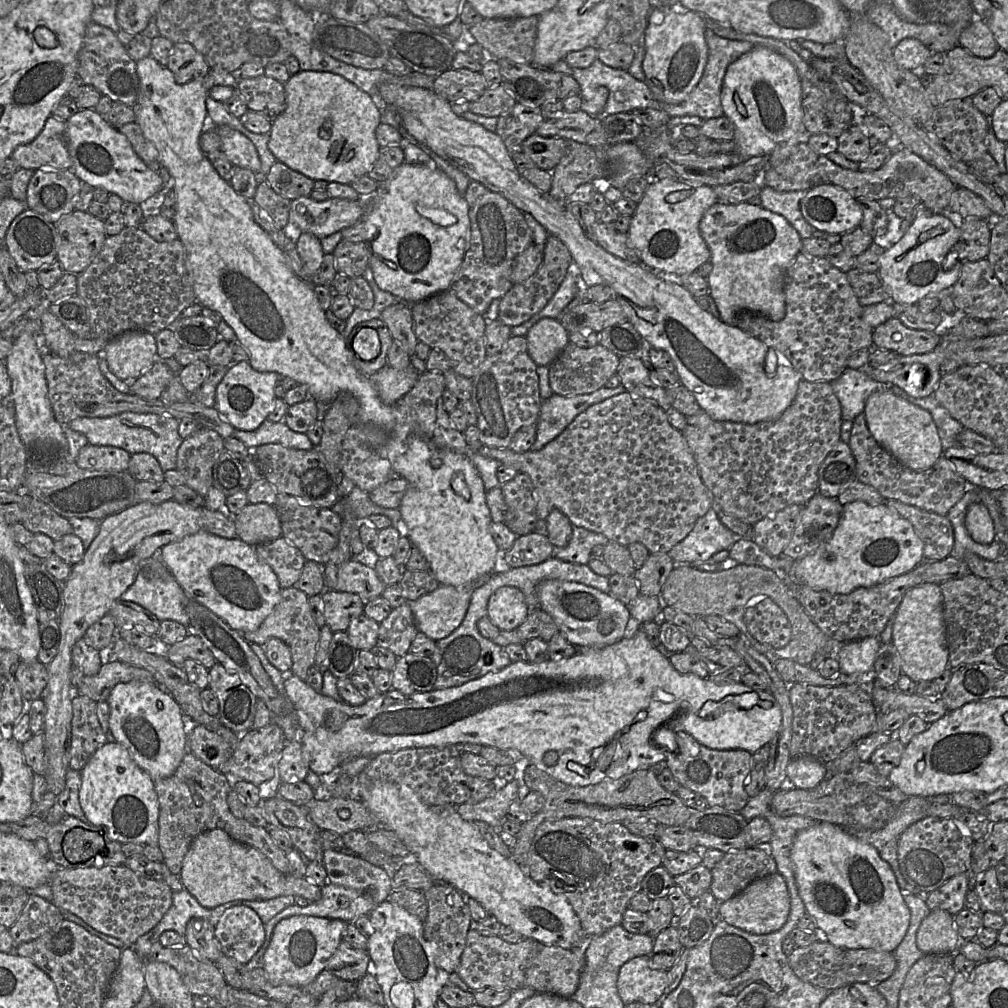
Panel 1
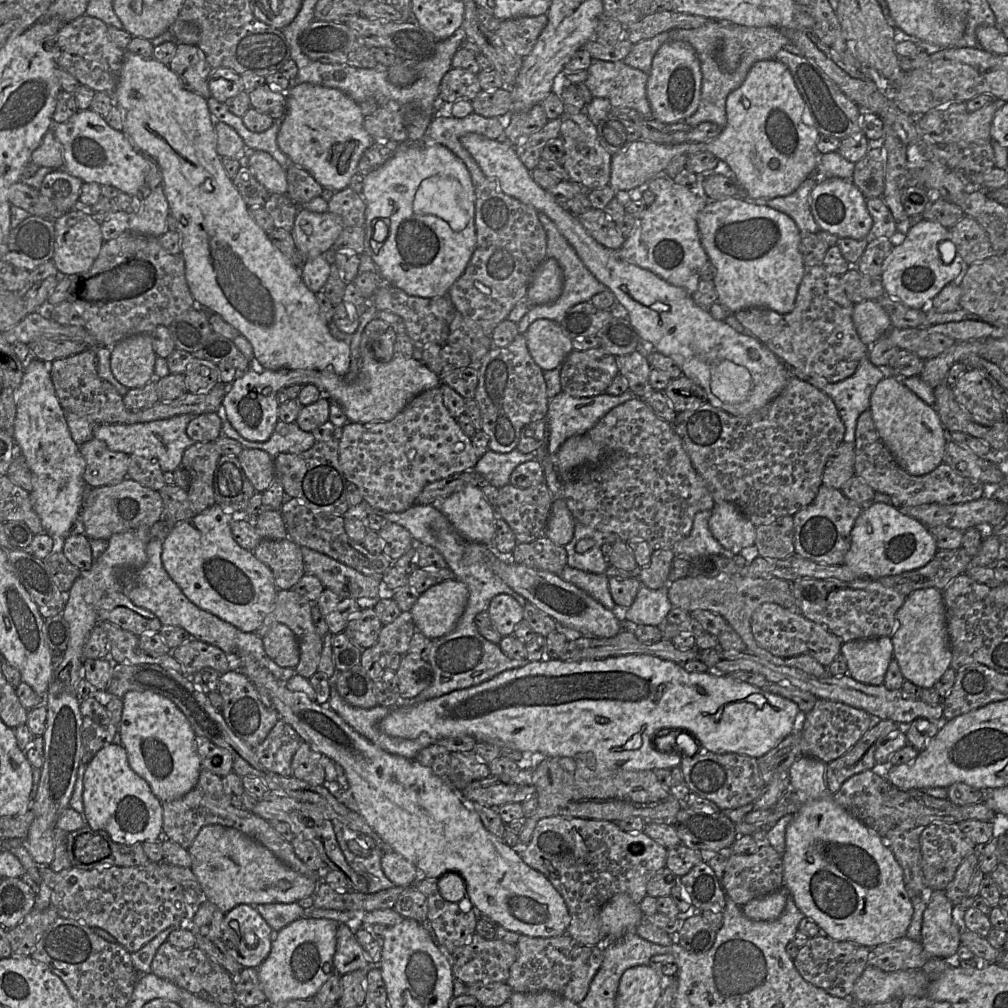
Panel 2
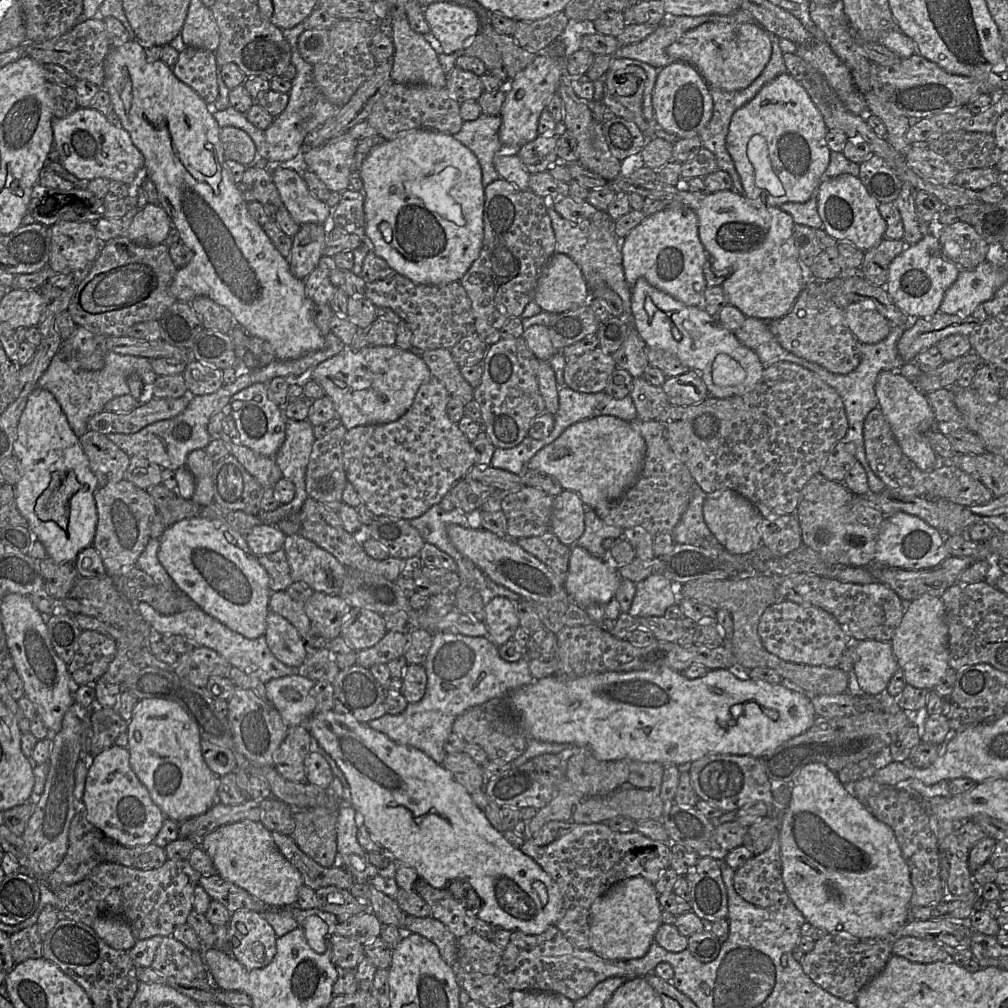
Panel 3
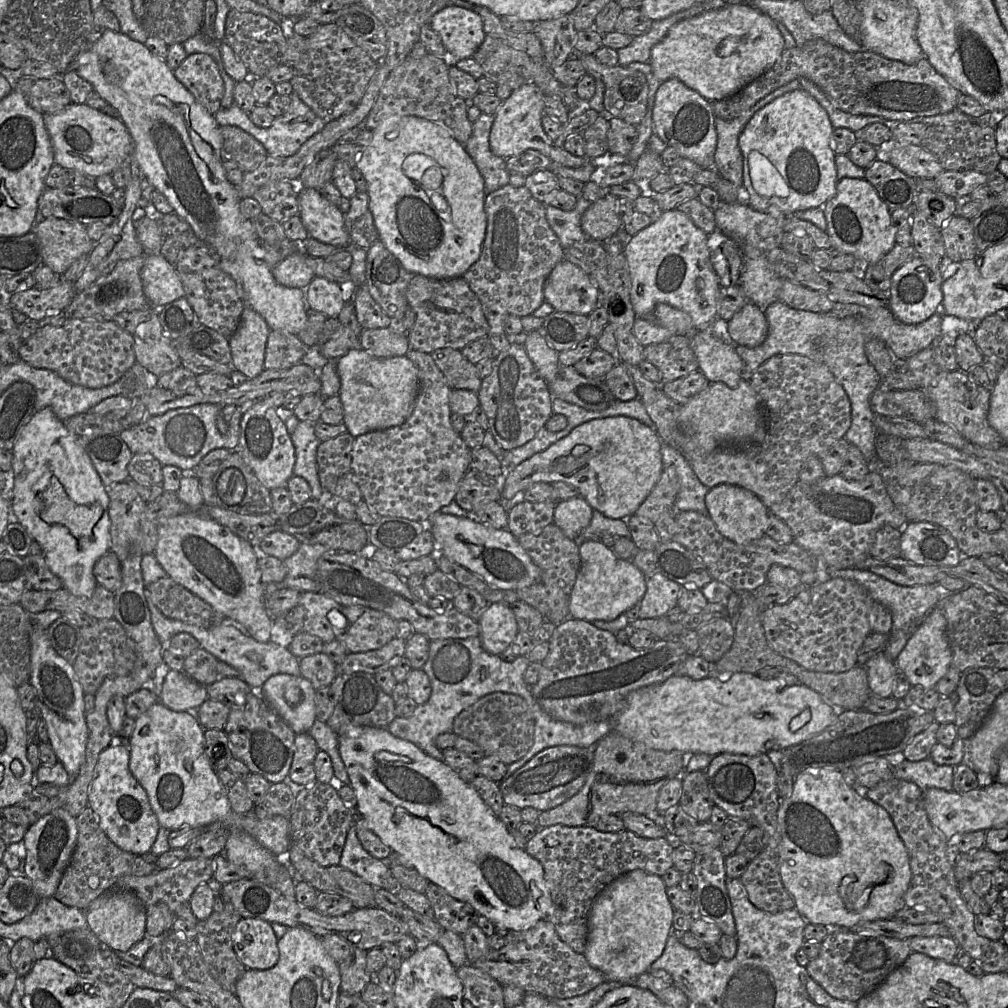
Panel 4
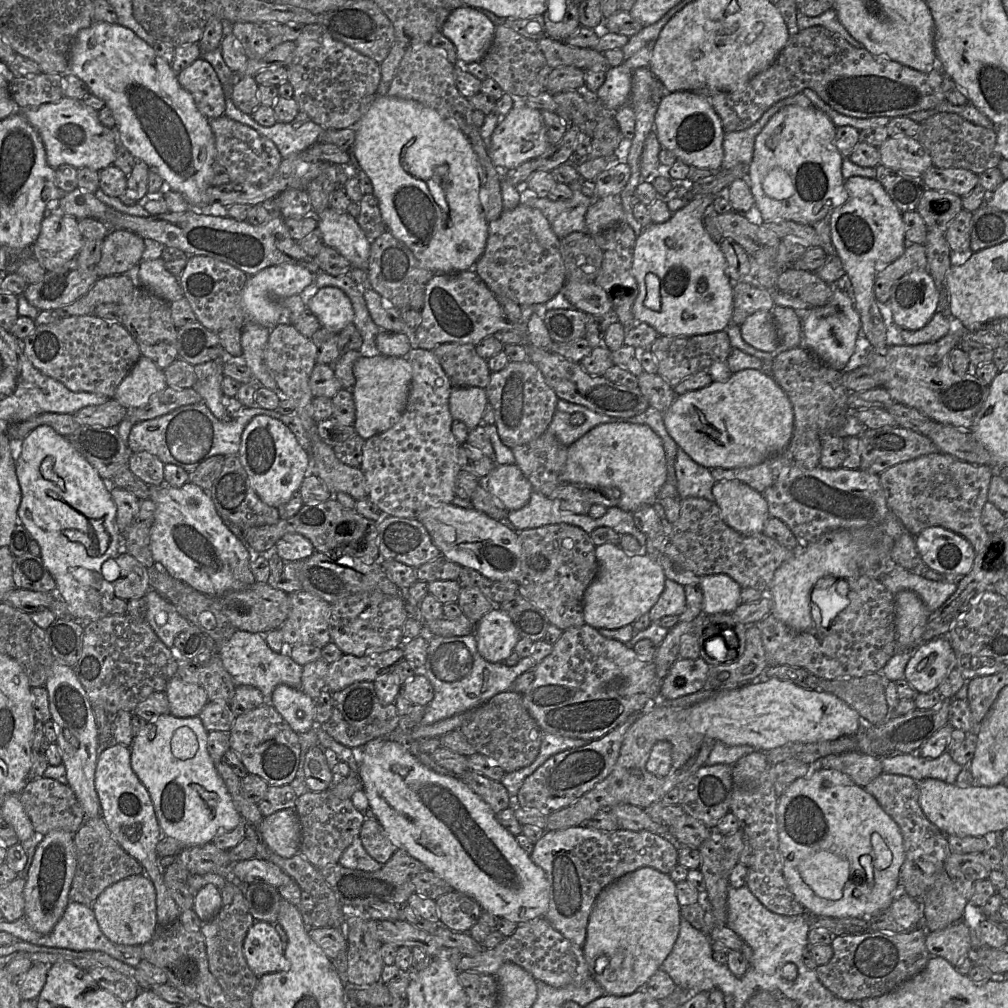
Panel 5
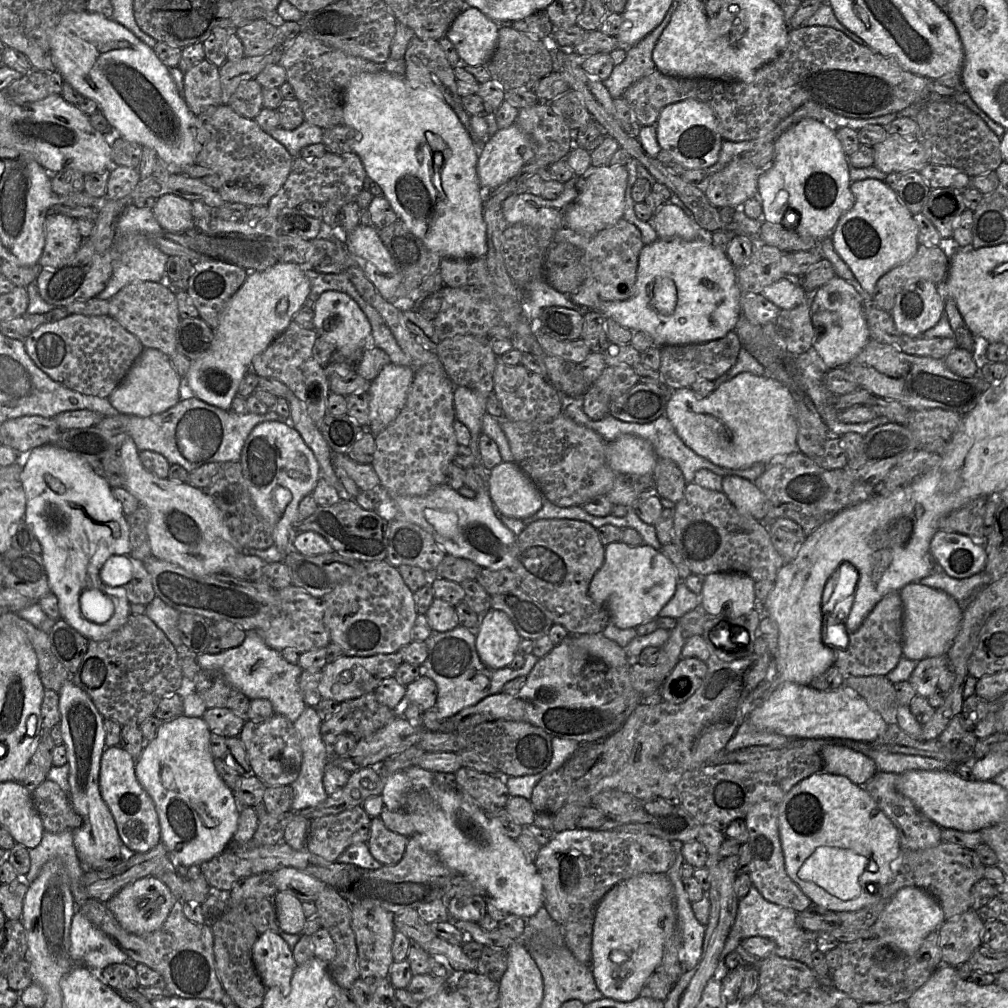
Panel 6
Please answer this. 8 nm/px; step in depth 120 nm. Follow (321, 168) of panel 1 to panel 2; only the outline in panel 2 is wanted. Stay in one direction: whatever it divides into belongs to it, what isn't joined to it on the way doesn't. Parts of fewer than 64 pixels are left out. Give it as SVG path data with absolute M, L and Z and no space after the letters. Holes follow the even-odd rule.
M297 84L286 92L286 113L277 144L293 164L308 171L323 188L340 191L350 187L361 156L375 142L364 128L364 118L360 105L339 89Z

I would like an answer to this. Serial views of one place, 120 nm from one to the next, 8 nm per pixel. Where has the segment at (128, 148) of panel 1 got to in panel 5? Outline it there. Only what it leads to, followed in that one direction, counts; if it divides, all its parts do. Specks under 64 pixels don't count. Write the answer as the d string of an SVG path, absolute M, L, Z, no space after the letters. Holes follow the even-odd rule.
M63 97L55 103L20 109L20 113L39 133L46 150L47 162L52 168L70 165L76 169L101 171L113 165L117 152L116 129L104 126L99 120L98 111L85 105L82 100Z

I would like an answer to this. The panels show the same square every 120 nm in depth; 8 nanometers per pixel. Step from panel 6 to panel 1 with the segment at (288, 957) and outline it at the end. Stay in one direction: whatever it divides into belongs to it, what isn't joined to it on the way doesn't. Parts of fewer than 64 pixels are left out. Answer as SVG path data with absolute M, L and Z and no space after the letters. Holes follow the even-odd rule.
M245 905L227 908L215 926L223 954L245 965L265 941L265 924Z

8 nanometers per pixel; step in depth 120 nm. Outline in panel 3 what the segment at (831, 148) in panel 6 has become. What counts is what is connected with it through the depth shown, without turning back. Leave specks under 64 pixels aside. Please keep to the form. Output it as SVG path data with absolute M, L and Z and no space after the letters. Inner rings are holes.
M788 72L778 75L775 79L763 86L751 101L735 111L731 118L726 137L726 148L741 179L744 197L757 205L772 207L779 207L785 202L802 203L808 201L814 189L818 188L819 184L824 179L824 173L829 165L831 150L826 142L827 132L828 129L821 112L813 103L806 90Z

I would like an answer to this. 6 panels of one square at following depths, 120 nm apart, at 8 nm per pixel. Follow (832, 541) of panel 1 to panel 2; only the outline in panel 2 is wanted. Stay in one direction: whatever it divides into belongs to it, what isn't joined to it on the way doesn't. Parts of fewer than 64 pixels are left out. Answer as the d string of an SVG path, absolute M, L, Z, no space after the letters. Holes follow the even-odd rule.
M871 502L863 507L851 530L850 547L843 562L857 577L878 579L901 574L923 567L935 556L938 551L935 539L921 522L902 514L893 504Z

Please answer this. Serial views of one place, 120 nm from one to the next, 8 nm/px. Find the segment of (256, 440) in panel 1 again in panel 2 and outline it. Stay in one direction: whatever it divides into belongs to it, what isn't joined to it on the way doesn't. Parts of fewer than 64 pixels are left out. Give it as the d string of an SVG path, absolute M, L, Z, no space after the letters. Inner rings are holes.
M221 405L217 411L222 420L222 435L240 442L244 448L261 449L275 458L279 453L301 453L310 449L316 440L312 432L300 429L296 422L277 422L270 438L263 442L250 441L243 438L227 420L225 409Z

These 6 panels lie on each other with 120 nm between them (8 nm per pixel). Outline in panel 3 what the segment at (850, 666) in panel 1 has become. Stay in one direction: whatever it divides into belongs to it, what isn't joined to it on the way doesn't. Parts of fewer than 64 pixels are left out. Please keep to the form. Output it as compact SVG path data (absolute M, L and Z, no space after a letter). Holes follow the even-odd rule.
M851 639L853 672L857 686L868 695L878 695L886 688L899 665L891 642Z

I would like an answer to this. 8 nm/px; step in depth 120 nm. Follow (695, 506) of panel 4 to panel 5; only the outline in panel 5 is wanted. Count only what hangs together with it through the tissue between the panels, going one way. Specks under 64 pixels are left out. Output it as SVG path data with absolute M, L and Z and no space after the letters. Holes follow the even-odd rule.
M680 447L677 450L674 468L676 488L682 499L696 497L715 501L712 487L716 481L709 468L696 463Z

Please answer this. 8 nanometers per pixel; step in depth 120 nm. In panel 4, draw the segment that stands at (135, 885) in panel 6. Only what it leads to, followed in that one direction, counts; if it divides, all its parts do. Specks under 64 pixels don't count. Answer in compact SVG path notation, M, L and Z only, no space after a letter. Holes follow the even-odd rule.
M110 890L98 896L86 910L90 930L116 951L128 951L146 936L147 912L136 895L126 890Z

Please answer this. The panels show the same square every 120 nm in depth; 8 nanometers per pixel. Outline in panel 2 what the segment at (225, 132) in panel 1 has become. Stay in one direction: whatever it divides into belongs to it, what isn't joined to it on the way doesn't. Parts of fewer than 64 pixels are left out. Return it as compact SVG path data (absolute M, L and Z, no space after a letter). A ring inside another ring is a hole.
M248 150L244 164L271 194L287 193L286 170L270 154L259 150Z

